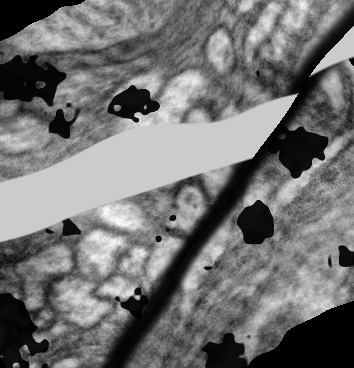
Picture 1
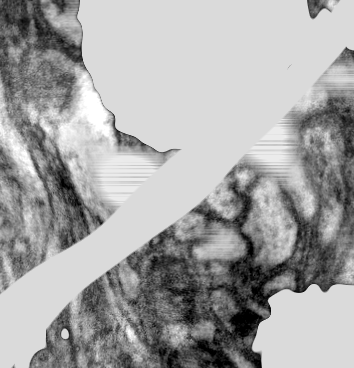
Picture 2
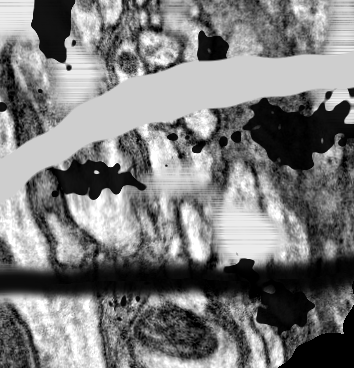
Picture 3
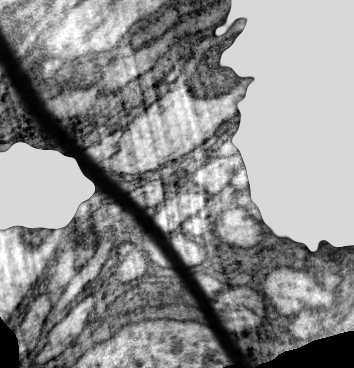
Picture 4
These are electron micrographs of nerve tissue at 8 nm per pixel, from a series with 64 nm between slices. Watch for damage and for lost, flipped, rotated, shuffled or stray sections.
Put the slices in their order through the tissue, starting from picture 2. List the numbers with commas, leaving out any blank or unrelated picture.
2, 4, 1, 3

